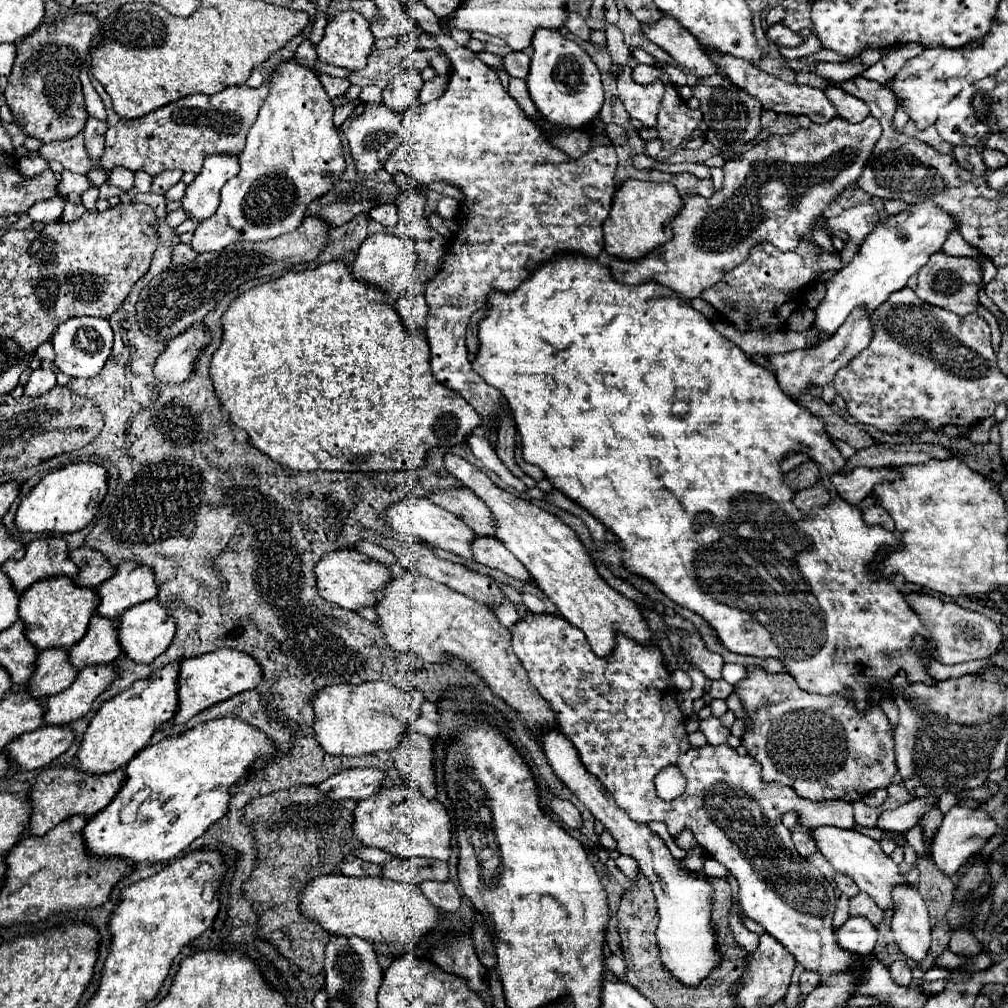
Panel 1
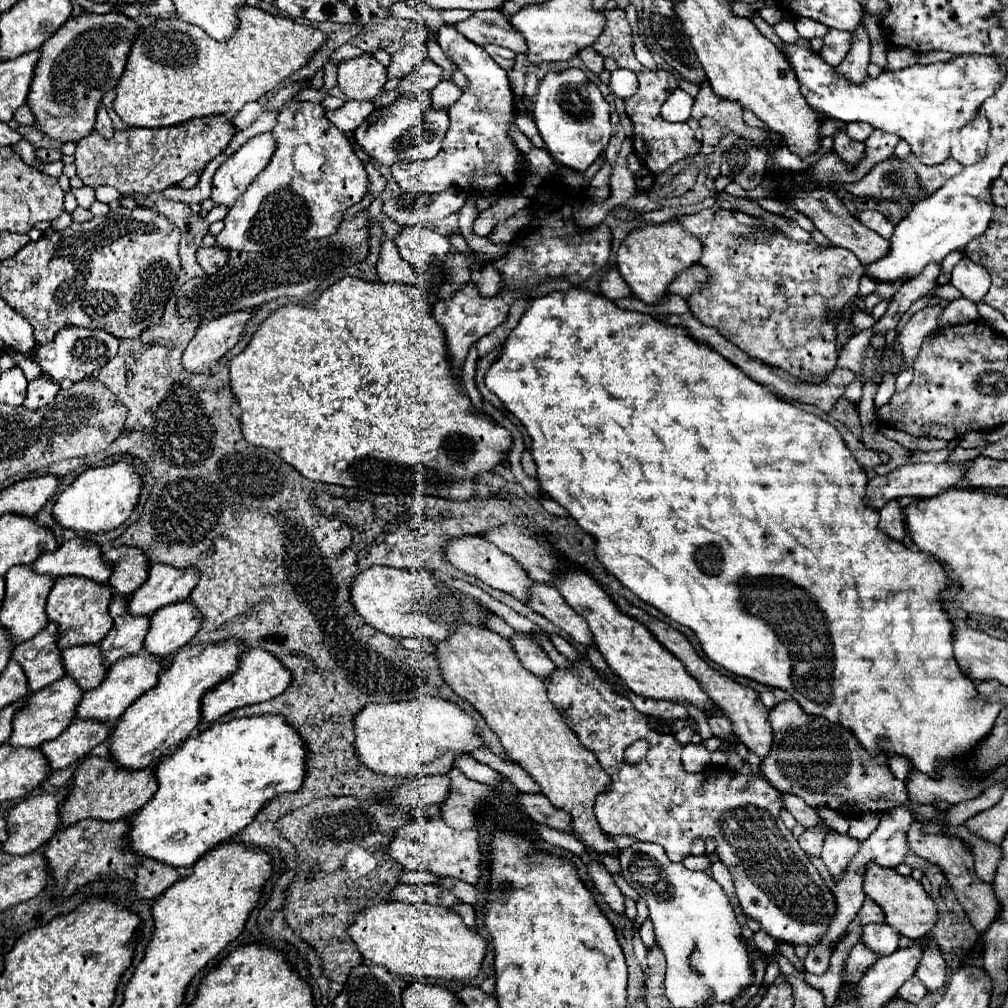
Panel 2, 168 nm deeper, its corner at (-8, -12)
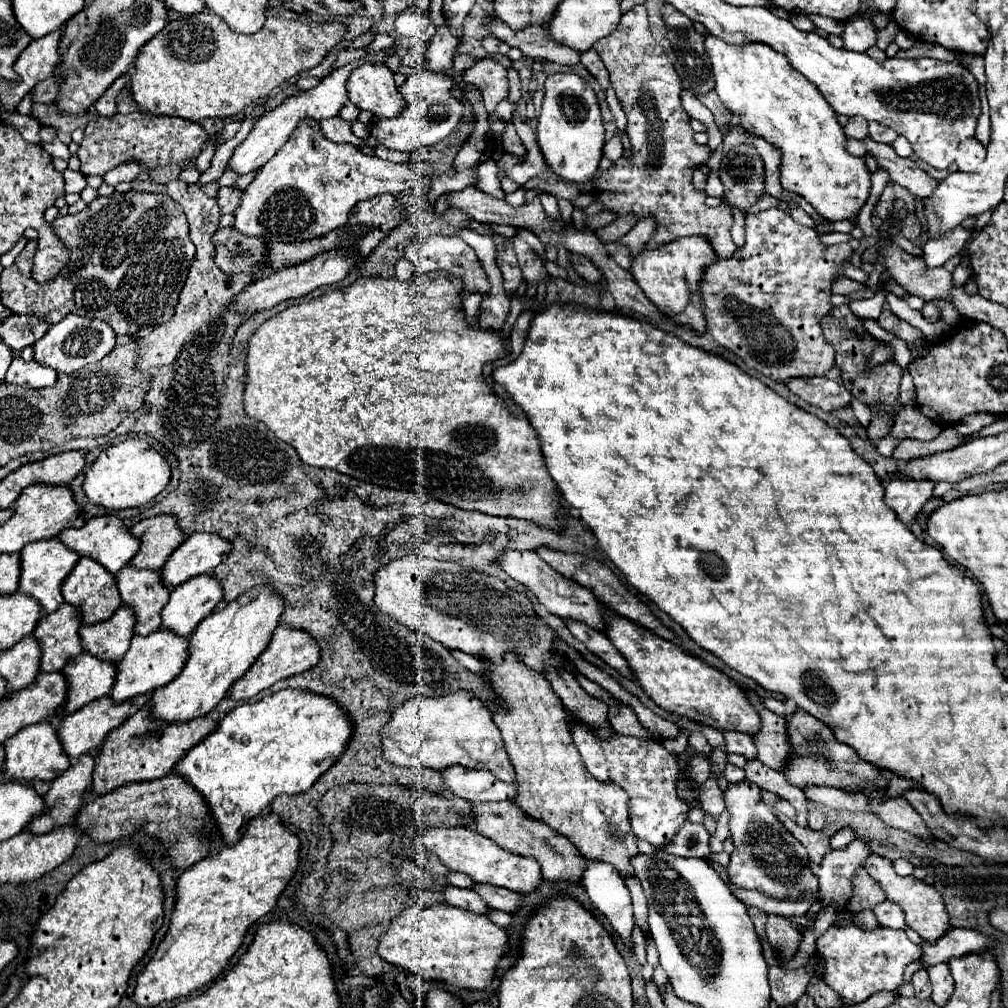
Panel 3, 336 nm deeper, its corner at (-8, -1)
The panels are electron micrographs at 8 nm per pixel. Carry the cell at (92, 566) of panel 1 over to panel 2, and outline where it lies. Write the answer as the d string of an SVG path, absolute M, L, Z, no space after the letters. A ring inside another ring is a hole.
M121 545L117 549L113 547L103 557L115 565L109 587L121 595L135 593L135 589L139 589L149 577L149 557L145 549L135 545Z

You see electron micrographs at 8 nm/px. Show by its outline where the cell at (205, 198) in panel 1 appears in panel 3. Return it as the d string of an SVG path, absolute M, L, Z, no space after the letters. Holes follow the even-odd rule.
M393 48L389 50L383 50L379 54L367 54L363 56L359 62L351 62L335 72L331 72L329 76L325 76L321 80L321 84L313 90L307 90L307 92L301 92L301 94L295 94L291 98L287 98L283 104L279 104L277 108L265 112L263 116L259 116L255 120L255 126L253 130L249 132L249 136L233 150L233 156L229 158L227 162L227 168L233 170L237 176L243 176L243 174L249 174L253 170L259 170L263 164L267 164L269 158L275 156L275 152L289 140L291 136L291 130L297 128L297 124L303 120L303 118L313 118L313 120L325 120L325 118L331 118L331 116L337 116L339 110L343 108L343 104L347 102L347 90L345 90L345 82L351 74L353 68L357 68L359 64L363 62L385 62L385 58L393 52Z

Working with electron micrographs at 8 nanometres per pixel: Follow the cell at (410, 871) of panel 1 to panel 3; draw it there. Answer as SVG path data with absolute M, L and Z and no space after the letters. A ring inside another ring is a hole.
M473 884L473 890L487 900L487 906L491 908L499 908L503 912L513 912L515 908L521 906L521 896L513 894L507 888L499 888L499 886L491 886L491 884Z

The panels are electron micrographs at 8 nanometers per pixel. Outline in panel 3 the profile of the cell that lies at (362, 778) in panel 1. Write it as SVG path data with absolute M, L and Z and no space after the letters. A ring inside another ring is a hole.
M451 766L441 770L441 778L447 790L475 804L515 798L515 788L497 780L489 770L467 770L465 766Z

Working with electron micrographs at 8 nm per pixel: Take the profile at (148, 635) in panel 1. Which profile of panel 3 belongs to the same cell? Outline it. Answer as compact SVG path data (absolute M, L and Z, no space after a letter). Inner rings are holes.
M211 574L195 576L171 590L169 602L161 610L161 628L187 638L217 608L221 598L221 584Z

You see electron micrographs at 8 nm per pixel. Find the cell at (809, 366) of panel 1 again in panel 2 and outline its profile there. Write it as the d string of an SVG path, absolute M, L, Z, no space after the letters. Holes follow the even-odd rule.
M931 263L927 265L927 269L923 269L923 273L919 273L917 277L905 281L905 285L899 289L899 293L891 299L887 313L875 323L875 331L889 331L895 329L901 315L921 297L925 297L935 285L937 285L937 277L941 273L941 263Z

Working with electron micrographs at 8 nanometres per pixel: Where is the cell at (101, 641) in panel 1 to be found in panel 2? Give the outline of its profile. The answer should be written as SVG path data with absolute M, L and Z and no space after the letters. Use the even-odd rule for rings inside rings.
M115 597L109 605L109 615L113 617L113 629L101 641L105 665L113 665L123 657L145 651L143 641L149 631L149 617L131 615L127 611L127 597Z

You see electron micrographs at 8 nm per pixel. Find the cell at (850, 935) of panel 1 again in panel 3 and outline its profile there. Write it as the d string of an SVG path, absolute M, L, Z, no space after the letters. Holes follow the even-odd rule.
M885 900L881 902L879 906L875 906L875 916L877 916L877 922L879 926L883 928L893 928L893 930L899 930L899 928L905 928L905 914L899 906L895 906L893 902Z

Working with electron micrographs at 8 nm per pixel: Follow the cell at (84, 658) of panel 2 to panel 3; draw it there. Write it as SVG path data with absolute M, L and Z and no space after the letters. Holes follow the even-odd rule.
M121 606L109 620L79 628L83 650L107 662L119 662L133 638L133 626L133 612L127 606Z

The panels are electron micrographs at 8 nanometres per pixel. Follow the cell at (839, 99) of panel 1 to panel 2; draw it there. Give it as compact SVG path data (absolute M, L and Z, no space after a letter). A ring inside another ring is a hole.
M851 123L851 125L847 125L847 135L853 141L865 141L869 137L869 133L873 133L873 129L867 123Z

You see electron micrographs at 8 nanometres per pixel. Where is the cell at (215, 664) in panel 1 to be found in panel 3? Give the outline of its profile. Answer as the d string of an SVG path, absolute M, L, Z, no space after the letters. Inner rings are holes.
M277 626L275 632L273 632L273 636L271 636L271 642L269 642L267 650L253 662L253 666L245 672L245 676L239 678L231 686L231 690L229 690L227 696L231 700L251 698L257 692L261 692L265 688L271 688L279 680L285 680L289 676L295 676L295 674L301 674L301 672L309 670L317 662L319 662L319 646L315 644L315 640L307 632L303 632L303 630L291 630L291 628L285 628L285 626Z

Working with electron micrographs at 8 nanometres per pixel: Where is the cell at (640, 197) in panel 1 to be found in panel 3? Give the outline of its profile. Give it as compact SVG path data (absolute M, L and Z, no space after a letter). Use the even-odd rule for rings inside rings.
M689 236L677 238L675 242L667 242L663 246L645 246L631 258L631 274L645 296L669 318L677 324L691 326L697 332L705 332L705 318L701 310L701 296L699 296L699 280L703 268L715 258L715 252L707 238L703 236Z

